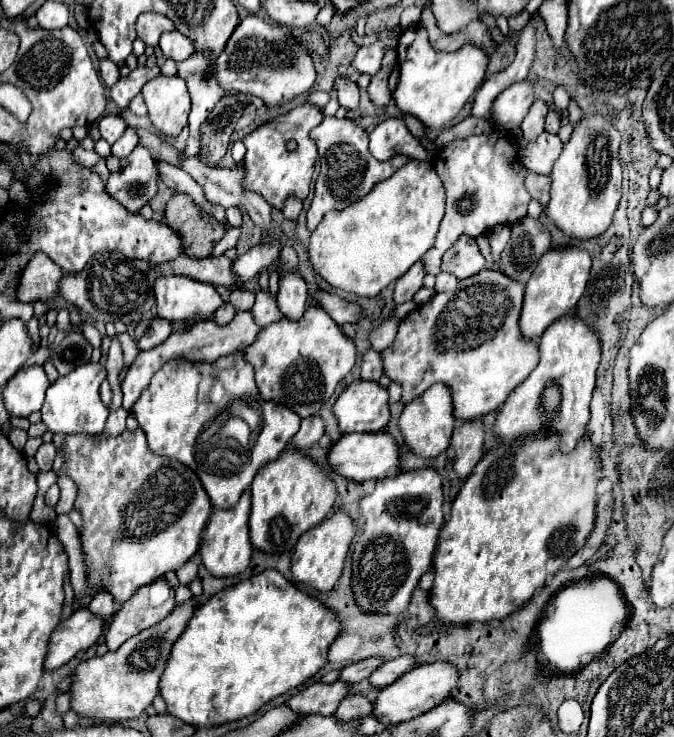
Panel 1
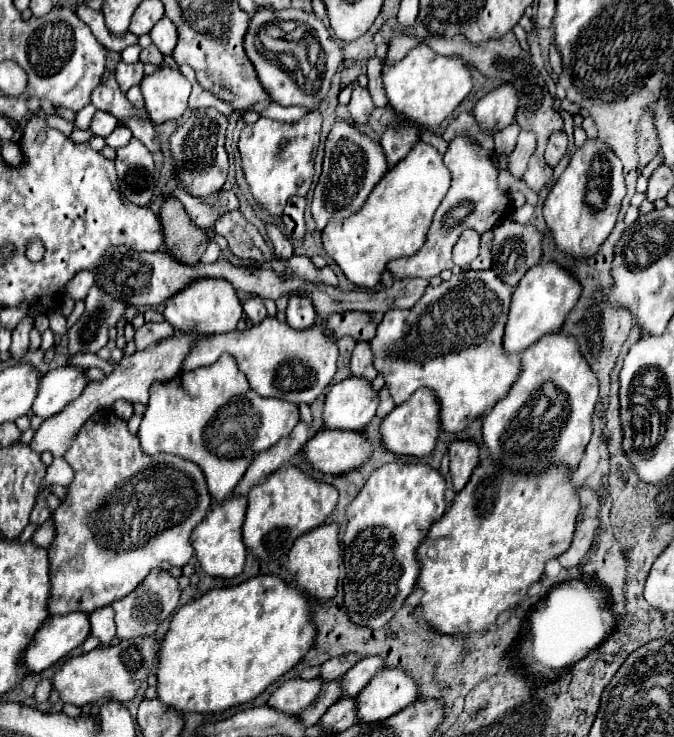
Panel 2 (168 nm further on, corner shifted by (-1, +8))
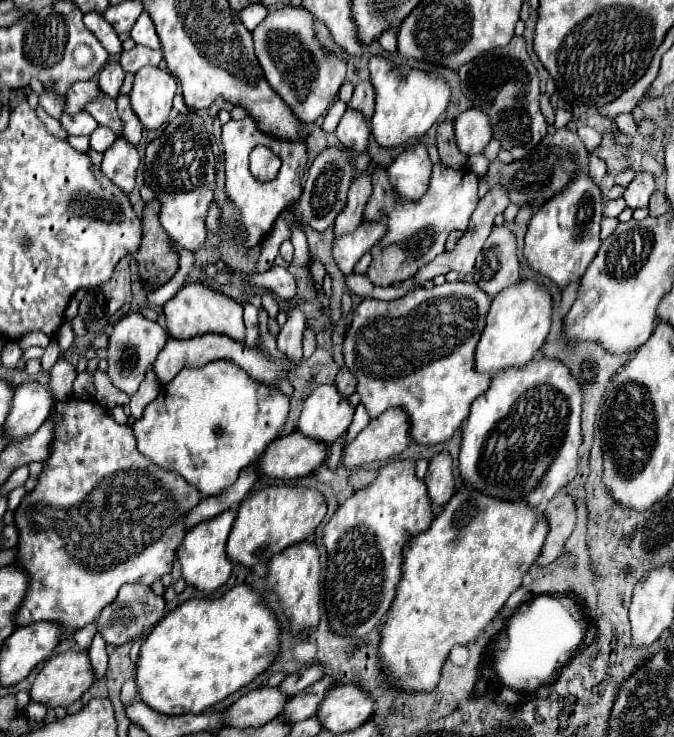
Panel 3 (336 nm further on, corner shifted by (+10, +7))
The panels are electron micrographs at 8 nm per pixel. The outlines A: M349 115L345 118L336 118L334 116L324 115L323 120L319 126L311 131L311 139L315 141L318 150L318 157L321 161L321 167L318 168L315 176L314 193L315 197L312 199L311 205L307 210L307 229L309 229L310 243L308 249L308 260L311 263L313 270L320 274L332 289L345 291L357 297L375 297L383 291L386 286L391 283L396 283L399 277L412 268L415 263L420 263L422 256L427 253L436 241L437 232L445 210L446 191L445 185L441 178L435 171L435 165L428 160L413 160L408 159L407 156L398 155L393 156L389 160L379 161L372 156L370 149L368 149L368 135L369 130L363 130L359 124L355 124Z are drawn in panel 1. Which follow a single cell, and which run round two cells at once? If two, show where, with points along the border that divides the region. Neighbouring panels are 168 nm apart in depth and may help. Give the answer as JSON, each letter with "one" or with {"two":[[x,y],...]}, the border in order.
{"A":{"two":[[409,161],[356,202],[339,211],[329,210],[311,233]]}}

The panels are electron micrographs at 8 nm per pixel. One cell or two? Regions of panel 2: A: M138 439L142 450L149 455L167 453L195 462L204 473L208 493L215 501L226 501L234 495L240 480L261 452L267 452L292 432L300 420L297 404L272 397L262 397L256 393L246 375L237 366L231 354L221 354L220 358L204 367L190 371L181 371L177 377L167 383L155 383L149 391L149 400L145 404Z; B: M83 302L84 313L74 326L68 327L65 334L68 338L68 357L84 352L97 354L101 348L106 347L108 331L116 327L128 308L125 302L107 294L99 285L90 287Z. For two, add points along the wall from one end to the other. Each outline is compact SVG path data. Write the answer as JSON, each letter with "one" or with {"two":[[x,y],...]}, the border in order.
{"A":"one","B":"one"}

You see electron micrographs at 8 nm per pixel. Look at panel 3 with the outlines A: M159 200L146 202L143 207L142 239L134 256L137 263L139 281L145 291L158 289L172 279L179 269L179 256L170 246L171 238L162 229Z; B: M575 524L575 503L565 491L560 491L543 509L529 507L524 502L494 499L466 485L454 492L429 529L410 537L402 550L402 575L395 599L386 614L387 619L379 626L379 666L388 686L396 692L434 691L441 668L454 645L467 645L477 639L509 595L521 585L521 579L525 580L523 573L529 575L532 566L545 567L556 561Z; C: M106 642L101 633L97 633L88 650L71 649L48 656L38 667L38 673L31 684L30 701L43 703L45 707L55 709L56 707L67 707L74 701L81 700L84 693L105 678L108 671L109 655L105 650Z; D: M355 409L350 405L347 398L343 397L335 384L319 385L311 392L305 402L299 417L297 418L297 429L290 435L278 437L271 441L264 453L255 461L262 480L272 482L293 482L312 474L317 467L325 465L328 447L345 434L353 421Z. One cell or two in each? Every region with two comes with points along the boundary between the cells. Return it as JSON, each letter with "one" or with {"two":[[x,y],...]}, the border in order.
{"A":"one","B":{"two":[[542,509],[542,514],[548,524],[548,531],[535,564]]},"C":{"two":[[87,651],[90,667],[94,682]]},"D":{"two":[[296,431],[298,430],[313,440],[324,442],[328,446]]}}

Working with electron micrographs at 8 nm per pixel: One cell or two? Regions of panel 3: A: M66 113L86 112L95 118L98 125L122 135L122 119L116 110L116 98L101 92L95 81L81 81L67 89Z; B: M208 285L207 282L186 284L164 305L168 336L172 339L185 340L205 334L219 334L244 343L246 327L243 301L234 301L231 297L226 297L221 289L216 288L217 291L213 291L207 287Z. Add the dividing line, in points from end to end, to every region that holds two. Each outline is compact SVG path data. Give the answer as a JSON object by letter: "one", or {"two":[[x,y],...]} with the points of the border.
{"A":{"two":[[101,92],[92,101],[84,111]]},"B":"one"}

